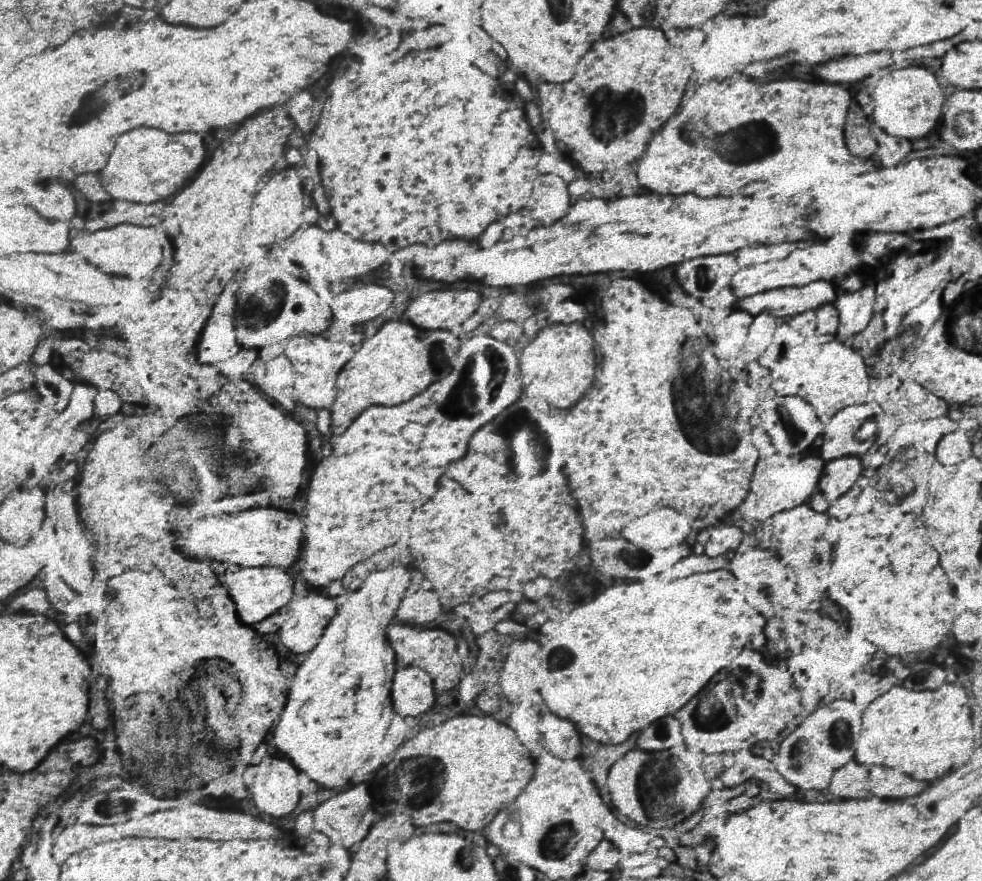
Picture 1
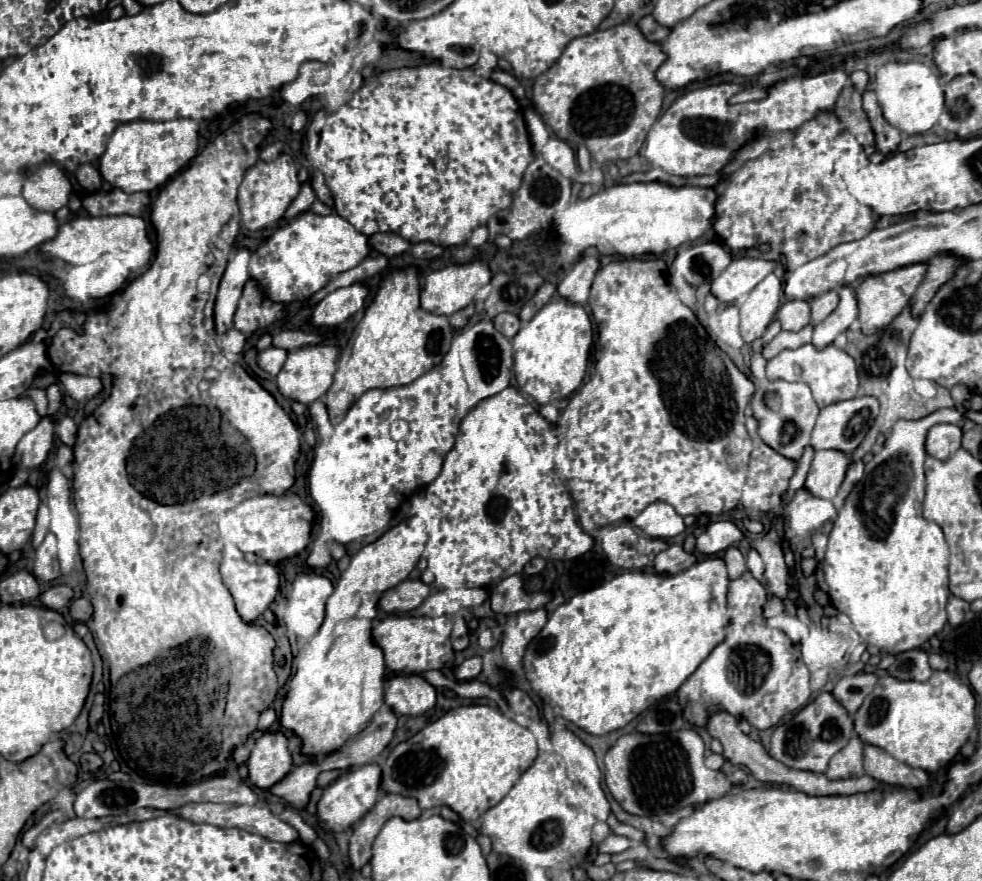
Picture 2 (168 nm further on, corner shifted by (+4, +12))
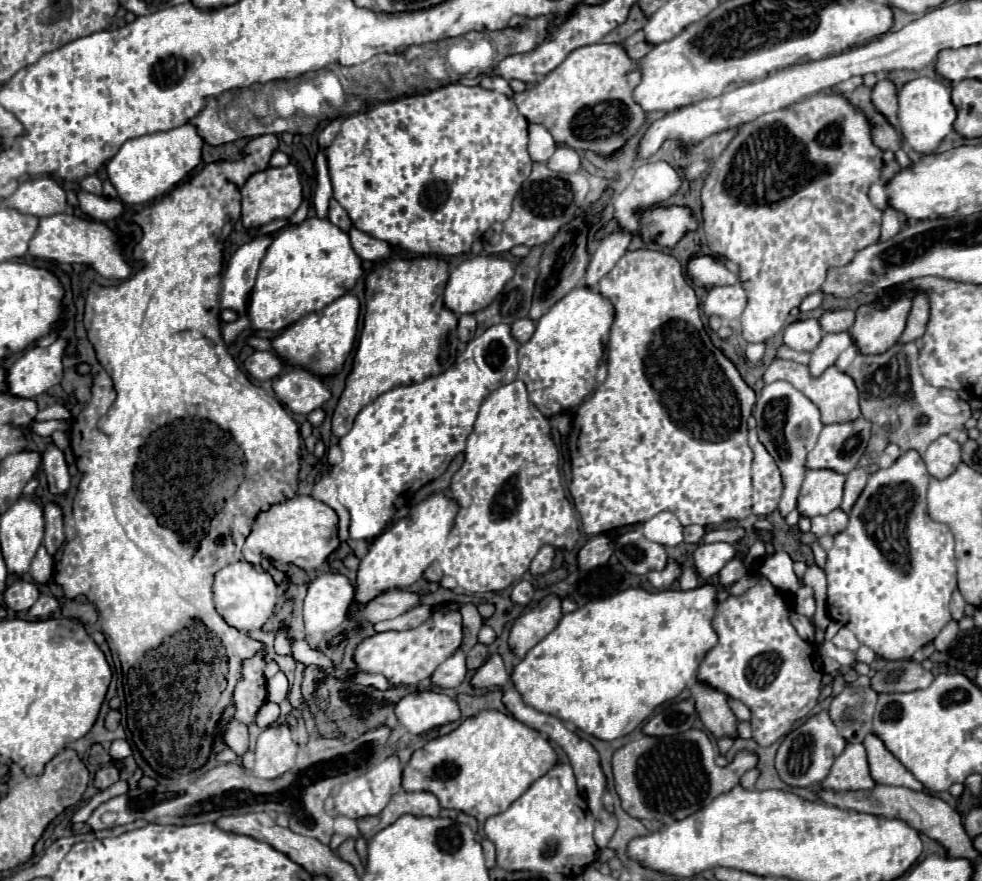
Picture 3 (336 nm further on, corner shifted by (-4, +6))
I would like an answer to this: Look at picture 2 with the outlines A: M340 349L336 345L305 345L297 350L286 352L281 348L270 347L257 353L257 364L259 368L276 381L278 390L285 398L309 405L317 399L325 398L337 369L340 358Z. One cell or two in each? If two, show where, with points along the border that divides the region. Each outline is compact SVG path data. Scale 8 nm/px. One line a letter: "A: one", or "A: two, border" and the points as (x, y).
A: two, border (288, 352), (286, 360), (274, 378)

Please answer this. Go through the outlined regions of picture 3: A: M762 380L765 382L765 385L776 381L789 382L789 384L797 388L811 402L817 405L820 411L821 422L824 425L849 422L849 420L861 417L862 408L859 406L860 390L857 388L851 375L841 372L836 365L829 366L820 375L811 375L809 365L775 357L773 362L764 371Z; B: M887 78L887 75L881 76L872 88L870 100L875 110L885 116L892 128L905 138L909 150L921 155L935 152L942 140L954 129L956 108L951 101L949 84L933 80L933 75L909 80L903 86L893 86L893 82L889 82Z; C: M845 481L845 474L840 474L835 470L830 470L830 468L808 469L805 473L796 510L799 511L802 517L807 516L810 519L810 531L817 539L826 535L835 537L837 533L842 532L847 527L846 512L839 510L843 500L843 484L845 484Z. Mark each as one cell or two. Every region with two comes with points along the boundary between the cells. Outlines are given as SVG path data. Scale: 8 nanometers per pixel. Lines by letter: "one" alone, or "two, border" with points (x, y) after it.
A: one
B: two, border (898, 86), (896, 99), (897, 120), (900, 132)
C: two, border (838, 508), (836, 507), (824, 514), (814, 515), (810, 519)

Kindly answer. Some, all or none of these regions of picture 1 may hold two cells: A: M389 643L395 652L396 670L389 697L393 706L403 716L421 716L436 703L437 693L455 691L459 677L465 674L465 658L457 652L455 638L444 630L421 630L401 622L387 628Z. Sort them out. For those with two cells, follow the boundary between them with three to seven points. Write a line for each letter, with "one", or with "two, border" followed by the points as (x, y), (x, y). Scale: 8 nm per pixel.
A: two, border (397, 666), (412, 664), (421, 667), (432, 680), (433, 687), (437, 692)

